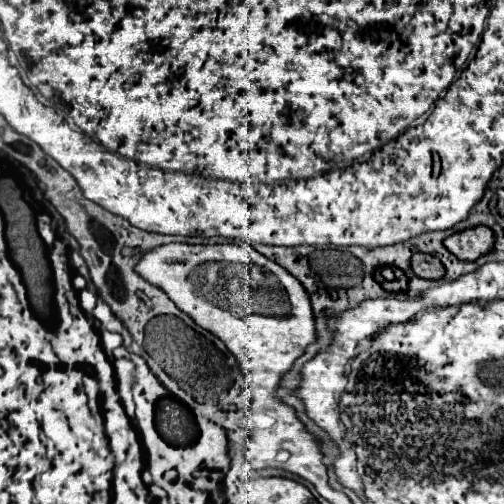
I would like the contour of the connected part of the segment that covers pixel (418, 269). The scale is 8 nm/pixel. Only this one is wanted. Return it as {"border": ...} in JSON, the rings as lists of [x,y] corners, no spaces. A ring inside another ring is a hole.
{"border":[[[414,254],[412,256],[412,272],[426,280],[440,280],[444,276],[444,266],[436,256],[430,254]]]}

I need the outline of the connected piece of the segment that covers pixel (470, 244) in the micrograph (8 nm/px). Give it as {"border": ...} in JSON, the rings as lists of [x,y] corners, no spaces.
{"border":[[[476,226],[458,234],[452,234],[444,240],[444,246],[464,262],[474,262],[480,256],[488,254],[494,244],[494,232],[488,226]]]}

